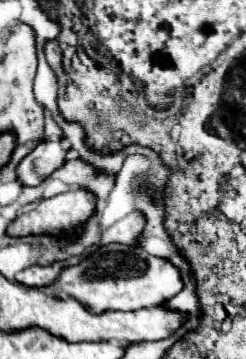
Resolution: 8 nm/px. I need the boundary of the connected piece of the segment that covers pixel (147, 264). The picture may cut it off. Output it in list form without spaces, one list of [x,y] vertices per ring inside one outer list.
[[[111,243],[99,247],[81,263],[65,267],[51,287],[57,289],[59,295],[69,295],[77,299],[87,311],[99,315],[103,311],[135,311],[163,305],[181,291],[183,281],[179,271],[167,259],[153,257],[139,247]]]

